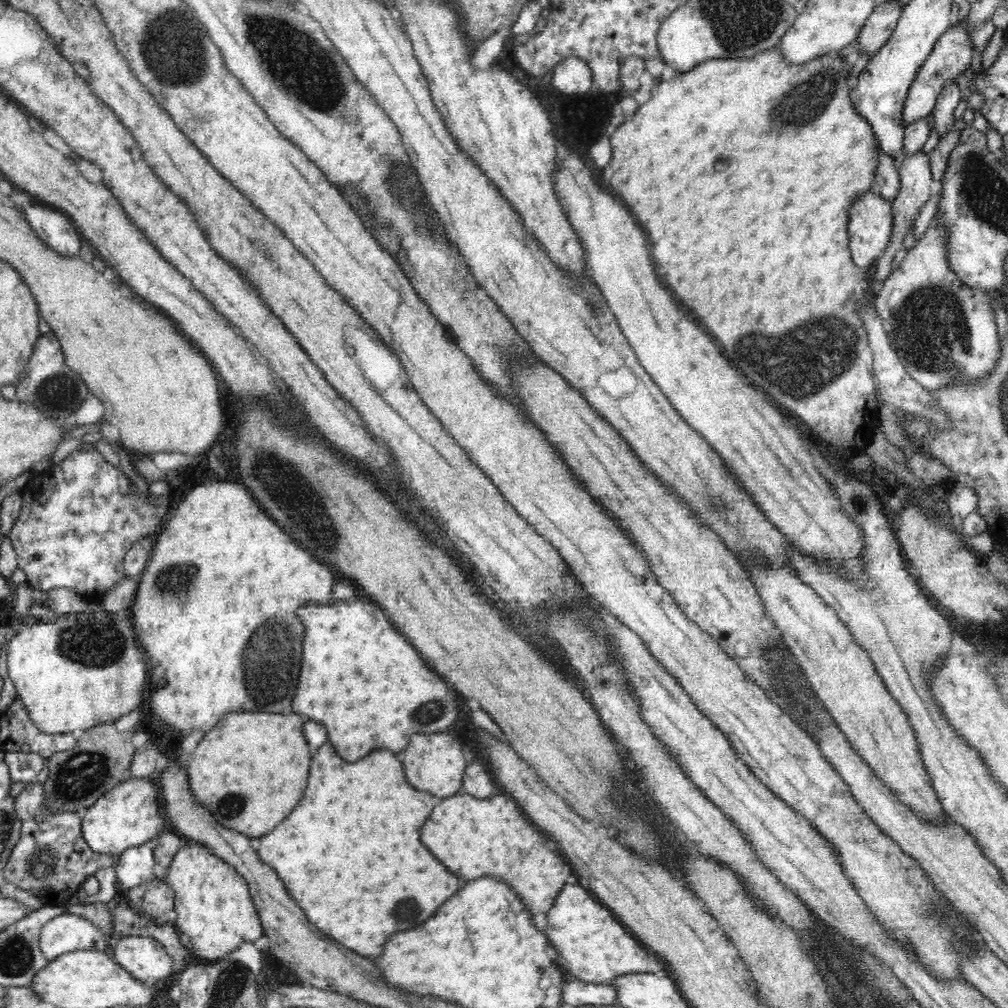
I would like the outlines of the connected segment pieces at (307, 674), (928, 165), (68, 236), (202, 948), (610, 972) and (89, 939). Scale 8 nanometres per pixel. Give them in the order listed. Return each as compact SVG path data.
M334 600L329 604L318 603L298 610L308 628L304 642L304 662L300 686L294 698L294 712L306 714L316 722L324 722L330 732L330 742L348 760L360 760L376 748L400 752L410 744L414 732L442 732L452 726L460 714L460 698L450 686L422 660L418 650L394 628L380 606L364 600Z
M918 151L909 154L904 158L904 162L898 167L898 173L900 173L900 194L898 194L897 200L892 203L894 211L894 234L892 234L892 242L888 246L887 253L876 264L874 274L870 280L874 284L875 288L879 287L888 276L890 276L890 266L892 264L892 258L898 250L901 249L903 236L906 231L911 227L913 218L918 216L920 209L924 206L930 198L930 182L932 182L932 160L930 156L924 151Z
M34 203L28 209L20 211L24 213L28 223L36 231L39 239L43 240L54 252L61 254L62 257L80 257L80 249L85 246L85 242L67 216L46 206Z
M172 830L160 836L153 850L155 876L174 889L177 912L174 925L190 937L191 951L200 958L222 960L244 942L254 942L265 934L259 910L246 877L236 867L206 845L188 841L180 848L180 840L181 836Z
M580 884L564 886L552 910L548 912L544 932L551 938L553 950L558 952L559 958L568 962L569 972L587 983L612 985L616 978L624 974L660 972L664 968L660 958L633 936L630 930L626 930L614 918L614 914L598 904L594 896Z
M68 912L46 922L40 934L40 947L49 961L74 951L106 951L108 945L106 934L98 926Z

